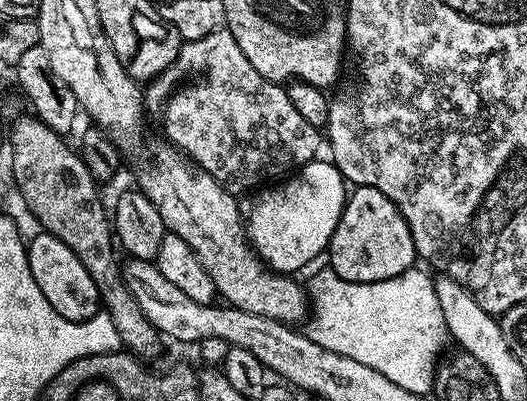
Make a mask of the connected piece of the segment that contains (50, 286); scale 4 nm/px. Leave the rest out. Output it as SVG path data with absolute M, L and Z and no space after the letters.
M37 232L33 239L28 239L27 249L35 284L39 284L39 290L43 292L43 296L47 296L47 304L51 304L51 308L55 308L59 316L72 322L85 322L98 314L99 299L95 280L91 280L91 272L83 268L83 260L79 260L79 256L75 256L75 252L71 252L71 248L63 244L63 240L53 234Z

